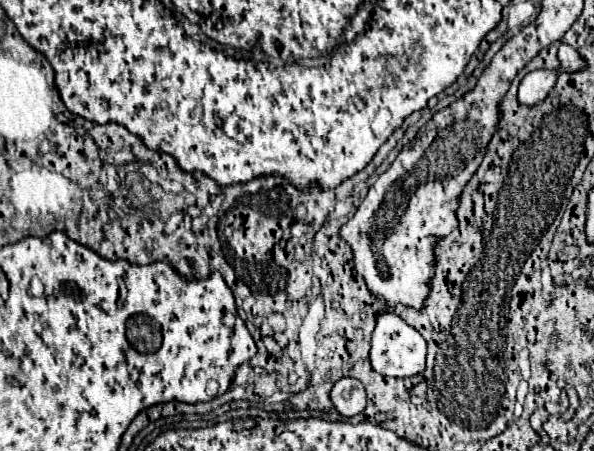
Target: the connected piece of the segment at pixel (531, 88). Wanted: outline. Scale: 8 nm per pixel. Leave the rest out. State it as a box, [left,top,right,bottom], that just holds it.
[518,69,560,105]

